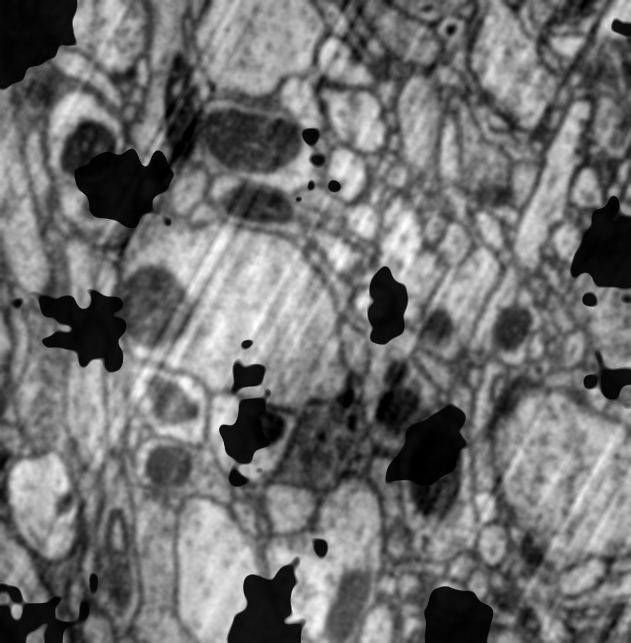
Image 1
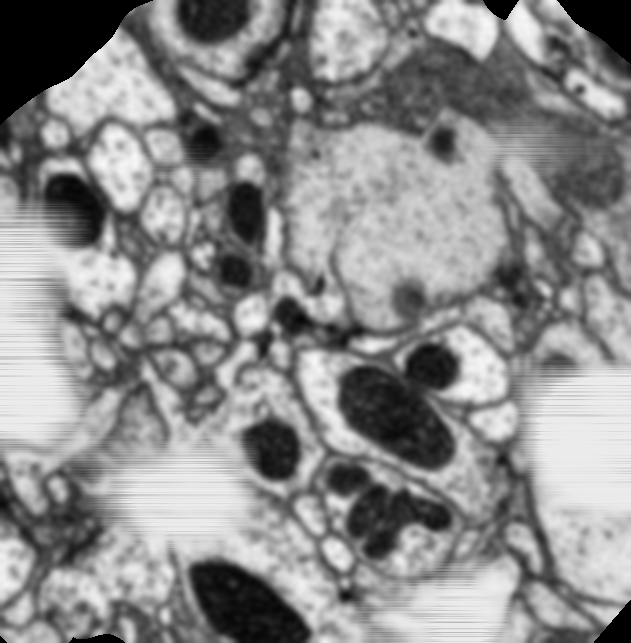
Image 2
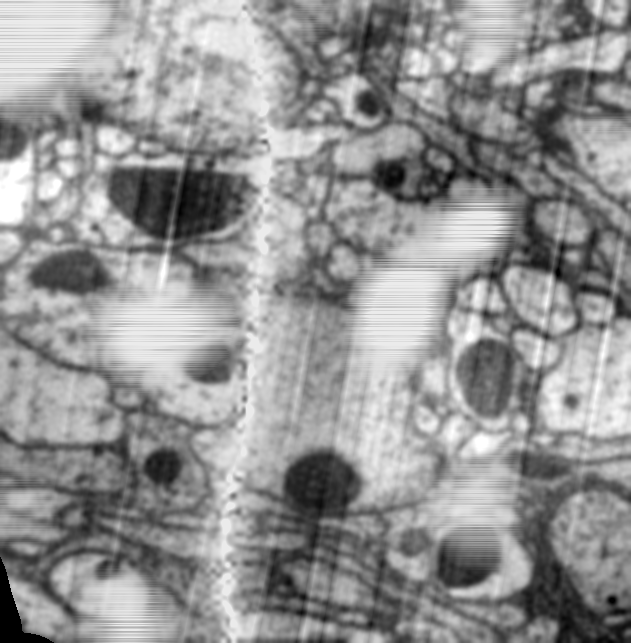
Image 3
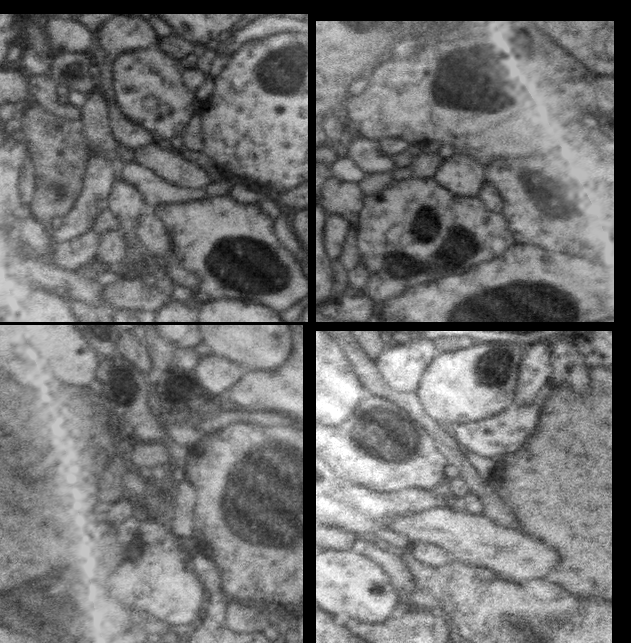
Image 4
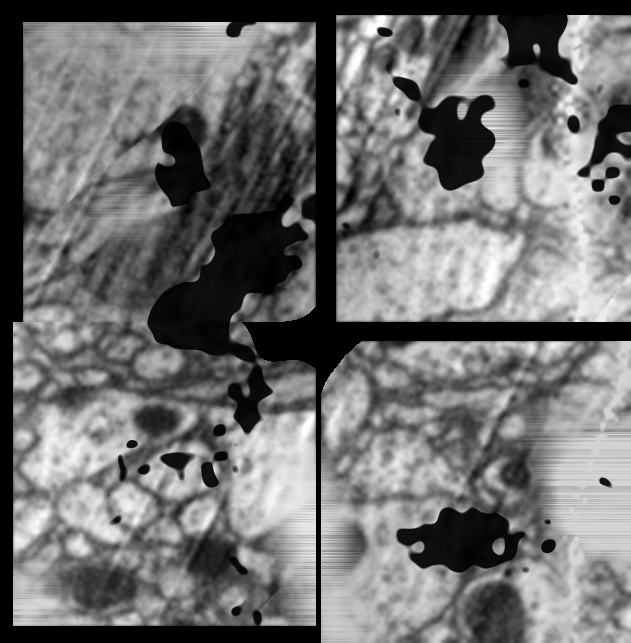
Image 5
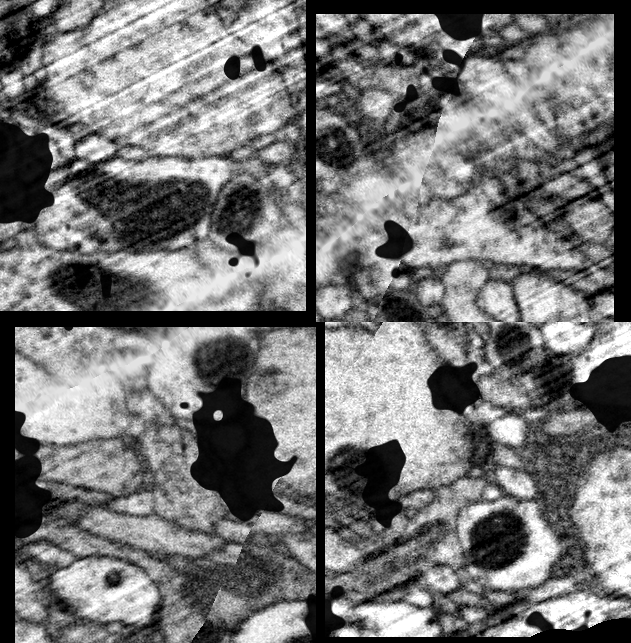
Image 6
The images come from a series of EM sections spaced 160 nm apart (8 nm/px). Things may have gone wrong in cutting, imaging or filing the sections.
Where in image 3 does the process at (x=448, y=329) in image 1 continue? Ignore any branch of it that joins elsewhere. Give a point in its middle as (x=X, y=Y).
(x=397, y=142)

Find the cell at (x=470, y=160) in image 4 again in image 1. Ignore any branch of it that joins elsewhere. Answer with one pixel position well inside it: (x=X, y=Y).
(x=492, y=544)

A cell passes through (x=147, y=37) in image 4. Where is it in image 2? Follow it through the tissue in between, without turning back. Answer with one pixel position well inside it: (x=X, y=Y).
(x=28, y=468)

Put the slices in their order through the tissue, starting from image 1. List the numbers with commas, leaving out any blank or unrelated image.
1, 3, 6, 5, 2, 4

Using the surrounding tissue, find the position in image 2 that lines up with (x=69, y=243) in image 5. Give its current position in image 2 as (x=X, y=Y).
(x=567, y=244)

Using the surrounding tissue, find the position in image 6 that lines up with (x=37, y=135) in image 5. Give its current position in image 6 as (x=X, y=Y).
(x=282, y=436)

